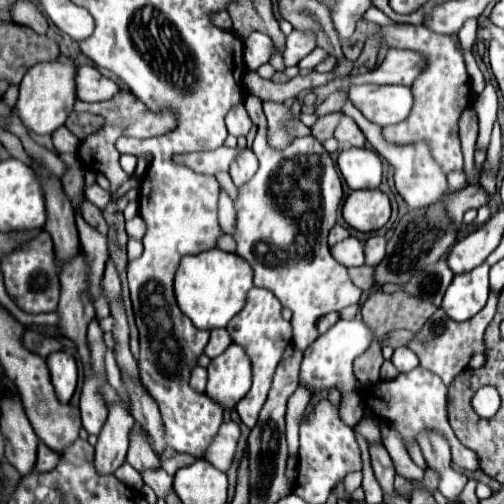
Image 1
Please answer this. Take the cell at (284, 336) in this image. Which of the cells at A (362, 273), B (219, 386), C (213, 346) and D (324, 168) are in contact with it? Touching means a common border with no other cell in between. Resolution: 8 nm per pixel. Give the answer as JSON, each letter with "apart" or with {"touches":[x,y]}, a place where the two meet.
{"A":"apart","B":{"touches":[251,366]},"C":{"touches":[229,334]},"D":{"touches":[271,292]}}

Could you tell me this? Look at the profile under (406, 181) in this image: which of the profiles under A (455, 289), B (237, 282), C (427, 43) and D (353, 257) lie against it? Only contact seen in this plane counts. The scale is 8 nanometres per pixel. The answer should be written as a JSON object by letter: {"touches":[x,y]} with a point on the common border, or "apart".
{"A":"apart","B":"apart","C":{"touches":[415,143]},"D":"apart"}

